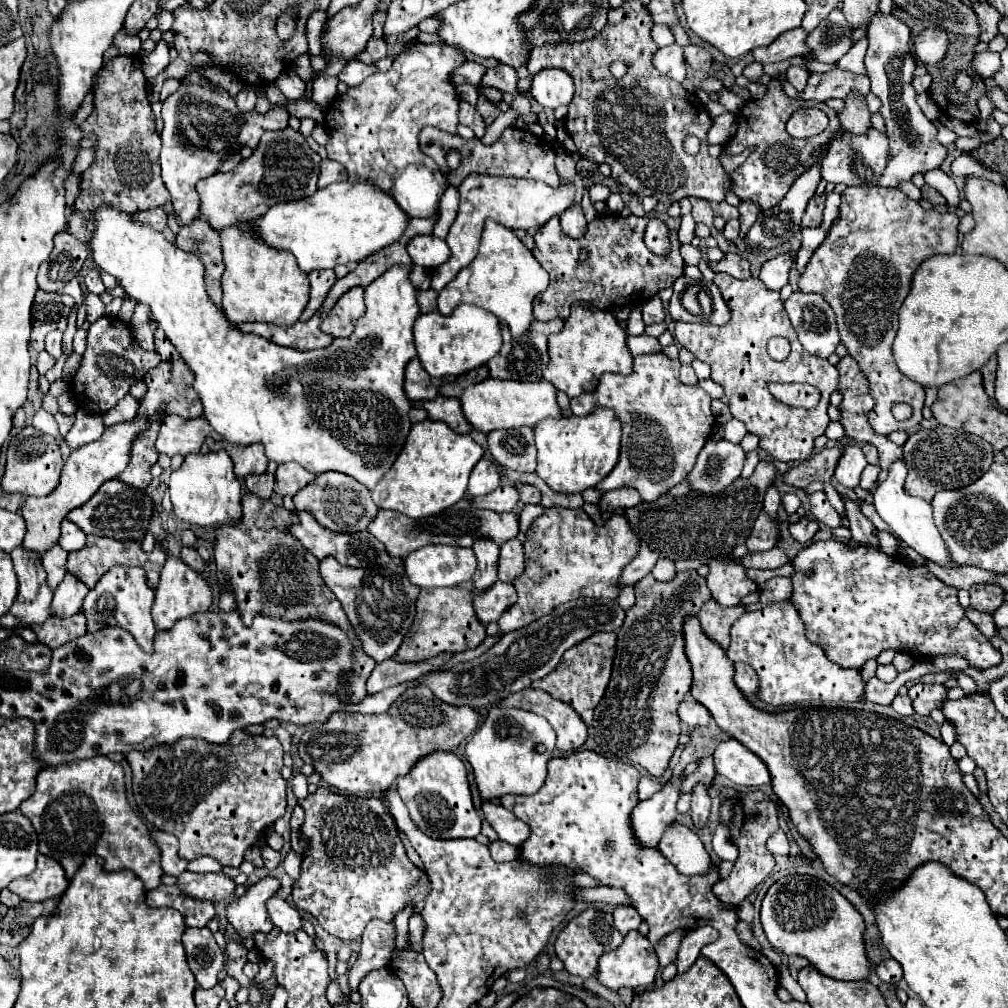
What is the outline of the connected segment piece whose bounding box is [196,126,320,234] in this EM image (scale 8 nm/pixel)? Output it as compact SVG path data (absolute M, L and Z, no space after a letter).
M290 126L262 136L258 148L248 160L242 160L232 172L218 172L196 184L200 196L200 214L218 234L240 220L254 220L280 202L294 202L312 196L318 186L320 156L310 150L304 136Z

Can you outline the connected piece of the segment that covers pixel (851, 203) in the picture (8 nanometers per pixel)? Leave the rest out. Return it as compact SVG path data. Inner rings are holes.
M850 186L842 194L840 214L834 220L830 232L826 234L824 242L818 246L810 262L806 264L804 272L800 274L800 290L804 292L818 292L836 312L838 332L842 344L848 348L848 354L858 362L860 372L868 380L870 394L874 398L874 408L868 414L868 422L876 434L888 436L892 430L918 430L922 422L922 408L924 408L924 388L916 386L916 382L908 382L892 356L892 342L898 330L898 310L906 300L912 284L912 274L916 268L934 254L954 254L958 246L958 218L952 212L938 212L938 210L924 210L920 204L896 188L882 188L882 186ZM898 402L906 402L912 406L912 416L904 422L898 422L892 416L892 406Z

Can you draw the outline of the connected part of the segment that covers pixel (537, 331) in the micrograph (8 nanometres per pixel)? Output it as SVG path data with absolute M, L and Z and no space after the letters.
M560 318L552 320L552 322L538 322L534 320L530 330L526 334L522 334L520 338L512 338L508 326L504 326L504 322L500 322L500 330L502 330L502 348L500 352L488 360L488 370L492 378L498 380L540 380L542 378L542 370L548 366L548 336L560 332L564 326L564 322Z

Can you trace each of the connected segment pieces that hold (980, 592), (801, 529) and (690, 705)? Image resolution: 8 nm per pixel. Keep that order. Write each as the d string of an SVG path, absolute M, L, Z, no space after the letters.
M978 584L970 588L970 600L972 608L992 614L1004 602L1004 590L996 584Z
M800 518L796 524L790 524L790 534L794 540L806 544L812 540L812 536L818 532L818 522L810 518Z
M684 700L678 708L678 716L680 720L690 726L690 728L696 728L696 726L706 726L710 722L710 712L706 706L702 706L700 702L696 700Z

